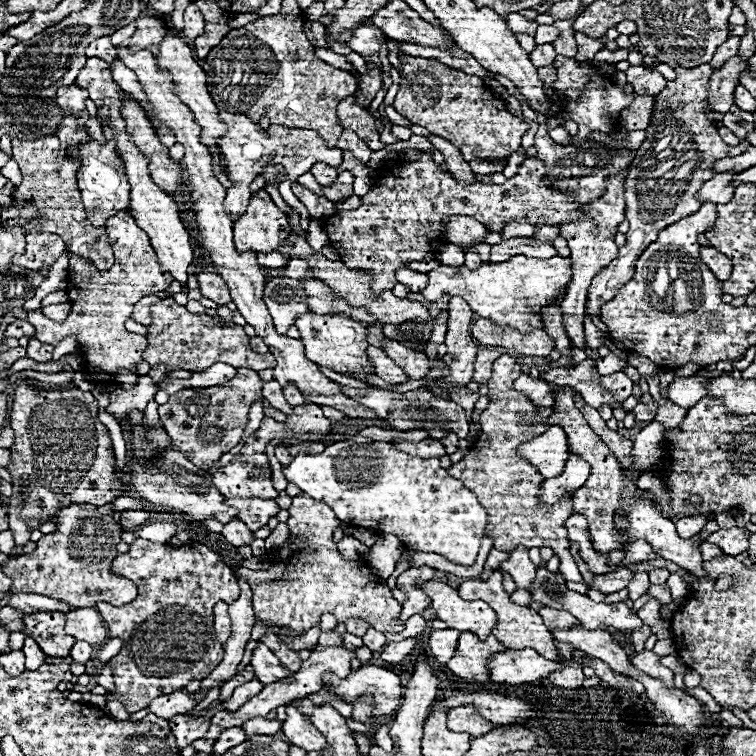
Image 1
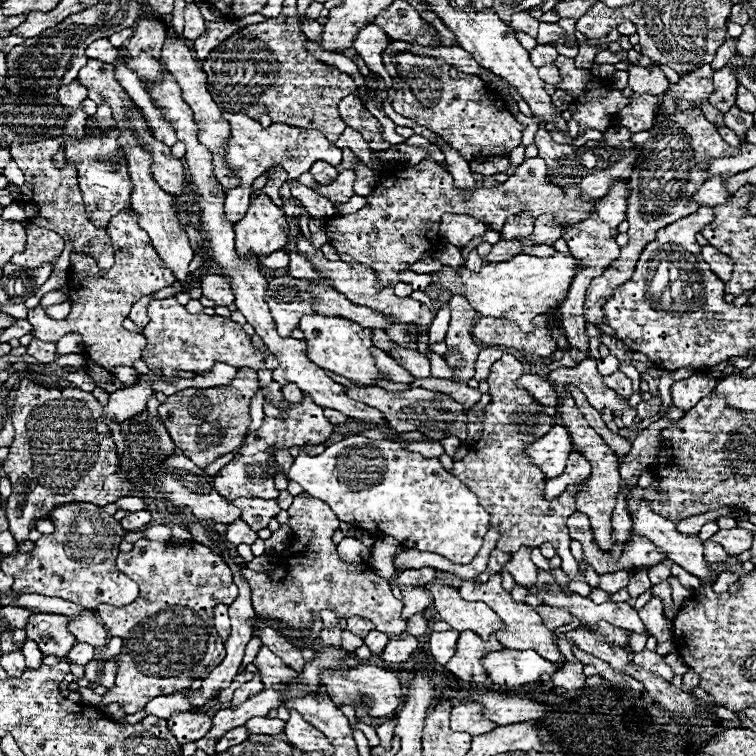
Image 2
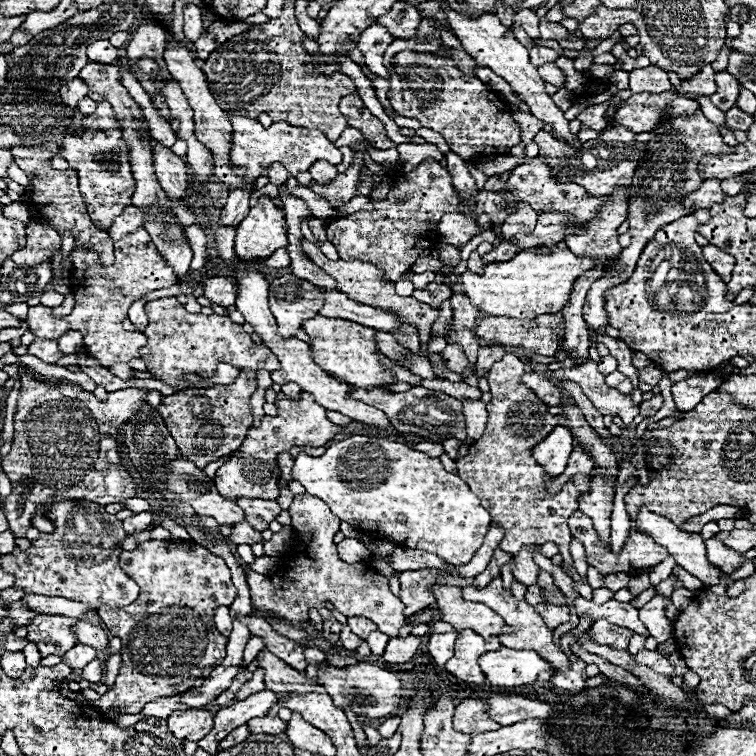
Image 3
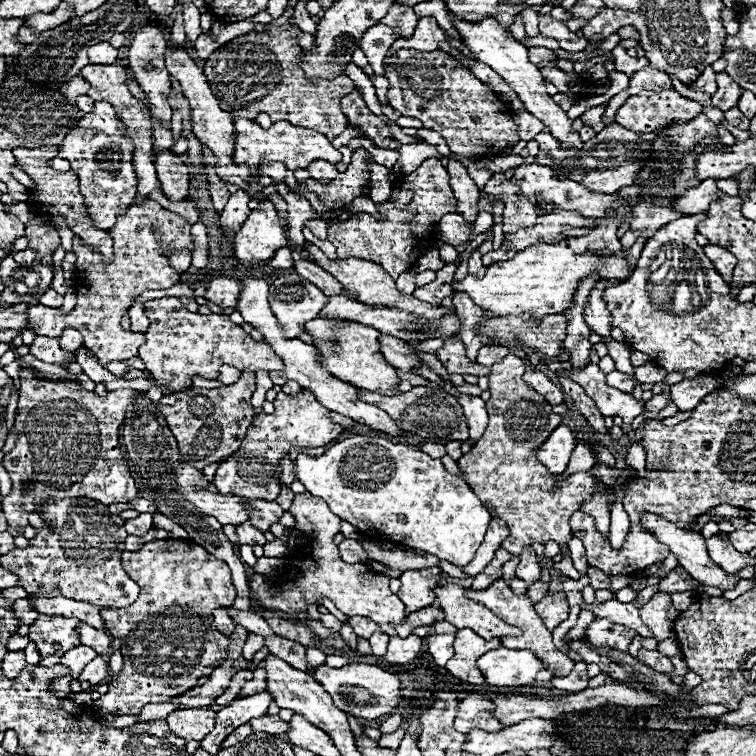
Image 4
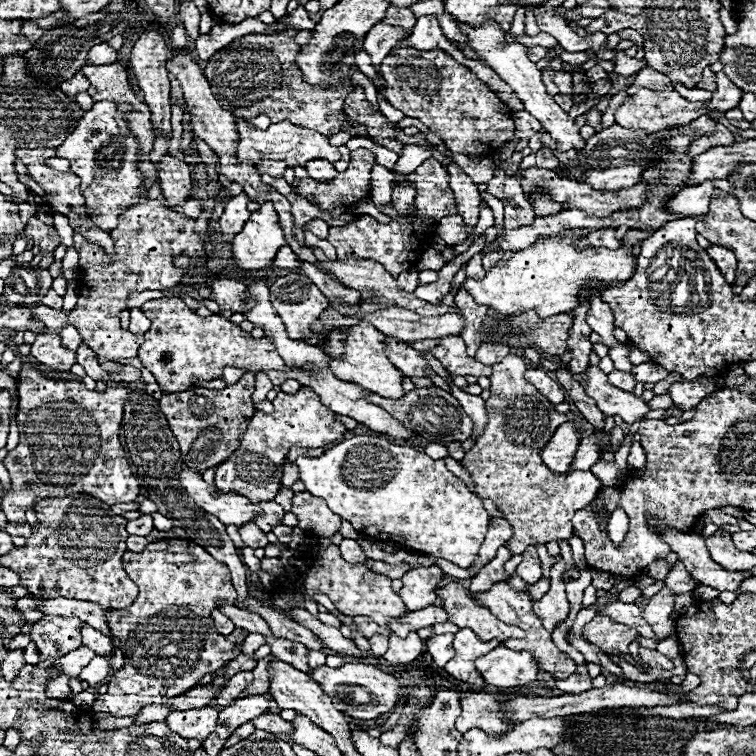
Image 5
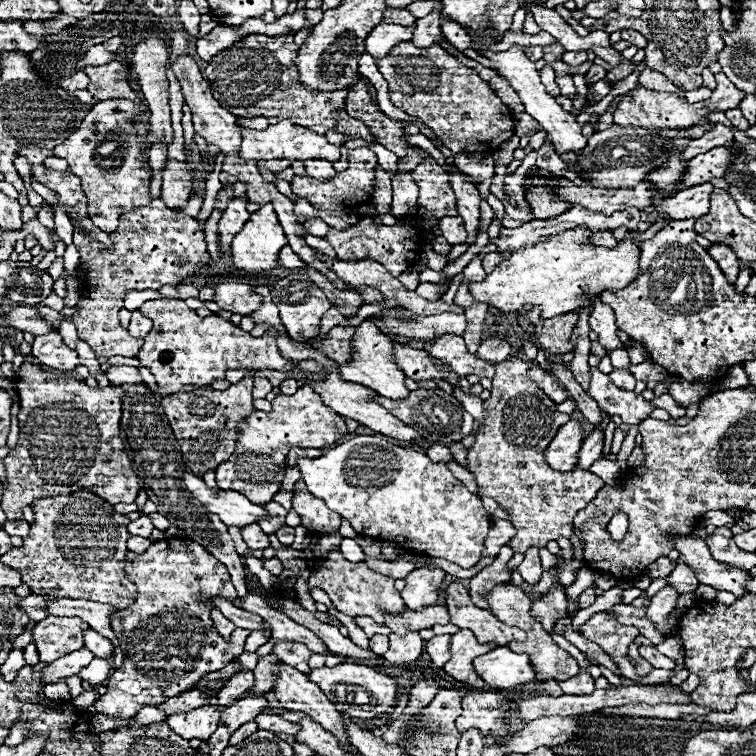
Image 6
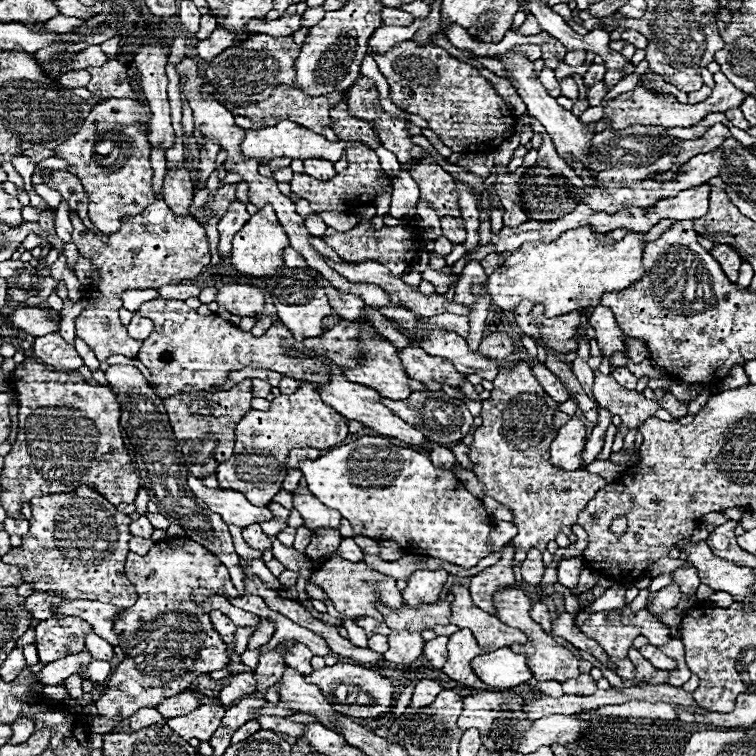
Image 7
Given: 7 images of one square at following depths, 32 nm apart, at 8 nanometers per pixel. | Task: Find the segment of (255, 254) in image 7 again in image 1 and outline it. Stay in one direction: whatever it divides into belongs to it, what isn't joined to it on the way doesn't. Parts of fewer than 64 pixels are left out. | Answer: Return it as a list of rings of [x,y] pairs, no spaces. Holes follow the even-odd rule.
[[[258,190],[250,198],[246,214],[234,222],[236,250],[256,254],[274,252],[284,246],[286,236],[290,236],[286,214],[264,190]]]

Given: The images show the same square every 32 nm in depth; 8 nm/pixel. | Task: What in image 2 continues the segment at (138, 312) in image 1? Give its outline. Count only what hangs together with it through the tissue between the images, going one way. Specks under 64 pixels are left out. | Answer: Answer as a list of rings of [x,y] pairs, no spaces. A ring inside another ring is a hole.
[[[144,296],[144,298],[140,298],[138,302],[134,302],[132,304],[132,308],[130,308],[130,320],[136,324],[136,326],[140,326],[140,328],[144,328],[148,322],[150,322],[150,318],[148,318],[148,314],[146,314],[146,304],[150,302],[152,298],[148,298],[148,296]]]

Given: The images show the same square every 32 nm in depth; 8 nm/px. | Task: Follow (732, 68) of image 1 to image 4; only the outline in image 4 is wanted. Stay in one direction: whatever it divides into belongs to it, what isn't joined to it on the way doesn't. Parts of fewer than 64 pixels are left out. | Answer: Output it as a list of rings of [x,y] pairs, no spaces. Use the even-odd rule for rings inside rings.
[[[718,72],[716,82],[718,82],[718,90],[712,94],[712,106],[722,112],[738,106],[742,88],[738,88],[738,84],[734,84],[730,76],[726,76],[726,72]]]

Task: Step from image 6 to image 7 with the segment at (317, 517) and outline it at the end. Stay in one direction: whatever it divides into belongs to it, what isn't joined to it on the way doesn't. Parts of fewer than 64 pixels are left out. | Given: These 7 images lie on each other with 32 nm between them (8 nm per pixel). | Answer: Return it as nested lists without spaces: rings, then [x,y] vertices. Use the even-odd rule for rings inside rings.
[[[298,488],[294,492],[294,508],[302,514],[304,526],[308,530],[318,530],[318,528],[338,528],[340,526],[340,512],[334,508],[326,508],[308,488]]]

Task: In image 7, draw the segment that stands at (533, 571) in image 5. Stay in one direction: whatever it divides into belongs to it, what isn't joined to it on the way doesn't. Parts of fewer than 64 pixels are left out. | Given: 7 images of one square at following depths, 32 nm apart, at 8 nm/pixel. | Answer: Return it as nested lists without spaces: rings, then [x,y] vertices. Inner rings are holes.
[[[530,548],[528,550],[528,558],[522,562],[522,576],[530,586],[540,586],[542,584],[542,576],[544,576],[544,562],[542,562],[542,552],[538,548]]]

